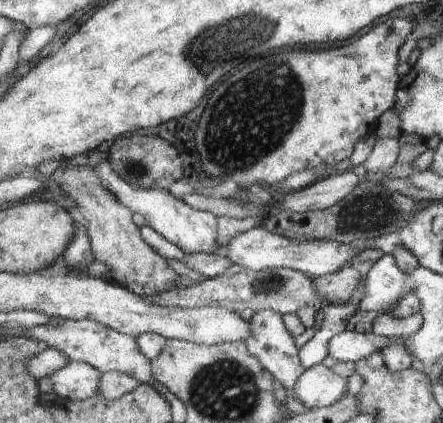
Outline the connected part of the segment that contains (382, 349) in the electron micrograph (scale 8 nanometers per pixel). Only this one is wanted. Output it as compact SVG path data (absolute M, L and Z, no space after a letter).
M343 333L336 335L329 341L329 353L340 362L353 362L372 356L373 354L382 353L385 357L392 339L385 336L371 336L362 338L354 333Z

